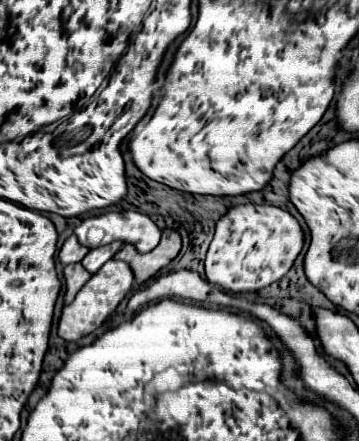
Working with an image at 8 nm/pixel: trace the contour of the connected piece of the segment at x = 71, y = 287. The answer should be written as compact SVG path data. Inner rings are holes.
M75 263L75 265L67 265L63 275L65 275L65 287L67 287L65 289L65 303L71 303L77 295L77 291L91 279L91 273L87 273L81 263Z

